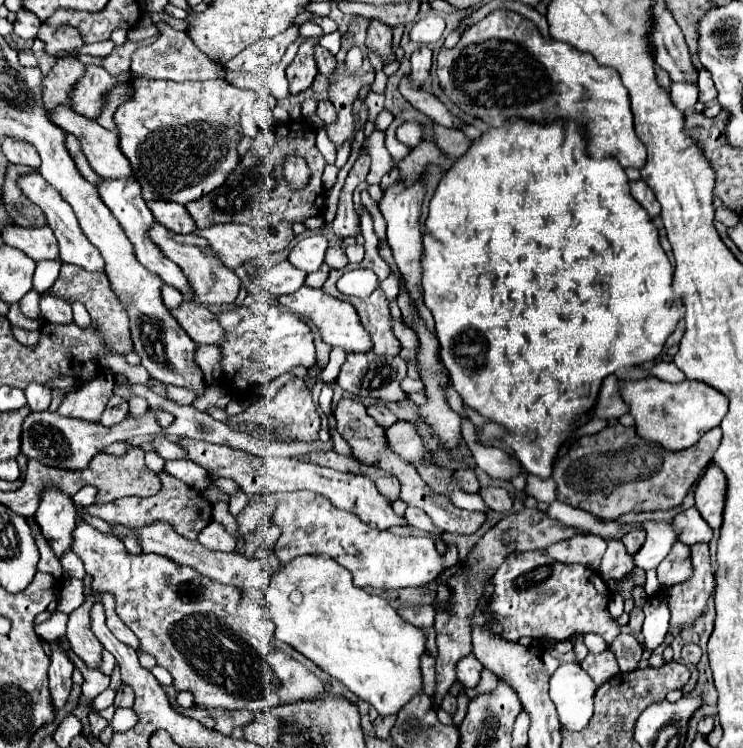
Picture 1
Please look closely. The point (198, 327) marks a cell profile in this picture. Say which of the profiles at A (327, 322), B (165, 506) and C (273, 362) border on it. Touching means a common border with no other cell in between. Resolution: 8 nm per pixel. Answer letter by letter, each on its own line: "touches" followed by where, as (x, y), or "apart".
A: apart
B: apart
C: touches (222, 327)

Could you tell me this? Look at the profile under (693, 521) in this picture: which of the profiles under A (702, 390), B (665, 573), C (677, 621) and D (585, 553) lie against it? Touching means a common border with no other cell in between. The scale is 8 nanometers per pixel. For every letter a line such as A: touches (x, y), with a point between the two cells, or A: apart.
A: apart
B: touches (683, 542)
C: touches (698, 542)
D: apart

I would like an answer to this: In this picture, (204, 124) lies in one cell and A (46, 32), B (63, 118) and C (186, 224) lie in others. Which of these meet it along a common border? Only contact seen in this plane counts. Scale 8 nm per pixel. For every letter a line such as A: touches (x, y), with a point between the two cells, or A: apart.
A: apart
B: touches (124, 155)
C: touches (167, 200)

